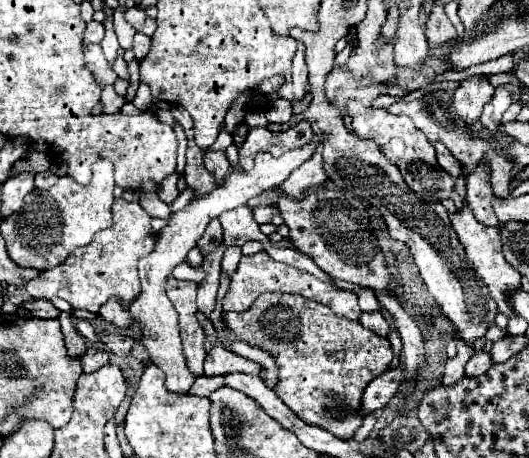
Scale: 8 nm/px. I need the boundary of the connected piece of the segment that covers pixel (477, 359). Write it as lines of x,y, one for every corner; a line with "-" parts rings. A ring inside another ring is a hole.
480,350
480,352
476,352
468,360
468,364
466,364
466,376
468,378
476,378
480,374
486,374
492,366
494,366
494,360
492,360
490,352
488,350

